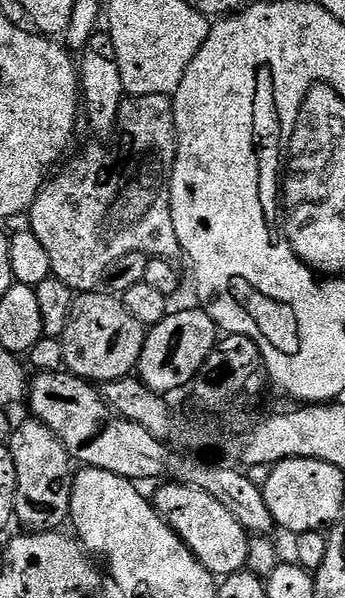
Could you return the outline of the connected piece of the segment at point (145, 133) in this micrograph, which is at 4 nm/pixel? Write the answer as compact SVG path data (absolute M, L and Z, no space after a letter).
M155 94L154 96L135 96L125 97L124 103L120 106L118 120L116 121L116 133L114 143L116 146L108 147L108 144L96 144L100 146L88 146L81 152L77 158L69 157L67 159L68 167L65 170L57 169L45 181L44 187L38 192L34 200L32 209L27 211L27 225L38 236L42 243L42 248L46 248L46 256L50 256L50 268L52 277L62 280L74 292L92 292L97 289L99 282L105 281L109 270L120 257L126 256L127 253L144 253L157 258L167 258L176 260L181 257L180 241L174 232L174 220L172 219L172 201L170 200L170 184L172 183L172 169L176 163L176 121L174 120L174 108L172 107L172 98L166 94Z

